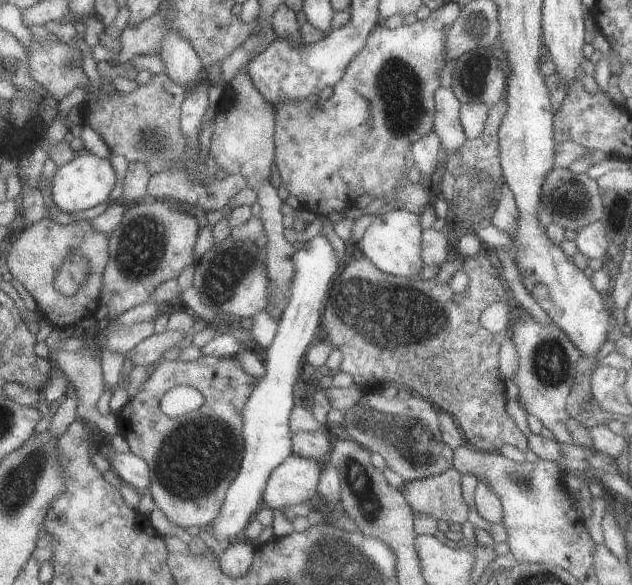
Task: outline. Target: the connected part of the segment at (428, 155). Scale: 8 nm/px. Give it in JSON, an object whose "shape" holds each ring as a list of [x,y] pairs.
{"shape":[[[432,130],[429,135],[422,137],[410,148],[414,166],[420,170],[421,181],[426,185],[428,185],[433,170],[440,166],[436,160],[438,160],[438,154],[440,154],[440,148],[442,147],[438,133]]]}

